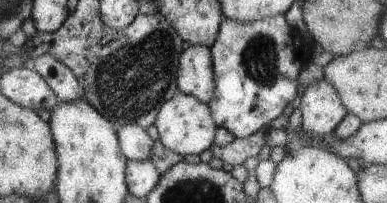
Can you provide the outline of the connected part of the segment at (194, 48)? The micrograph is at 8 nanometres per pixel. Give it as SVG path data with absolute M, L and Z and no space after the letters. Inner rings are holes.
M187 45L180 54L178 63L175 79L178 90L208 103L214 97L214 80L210 48L203 45Z

